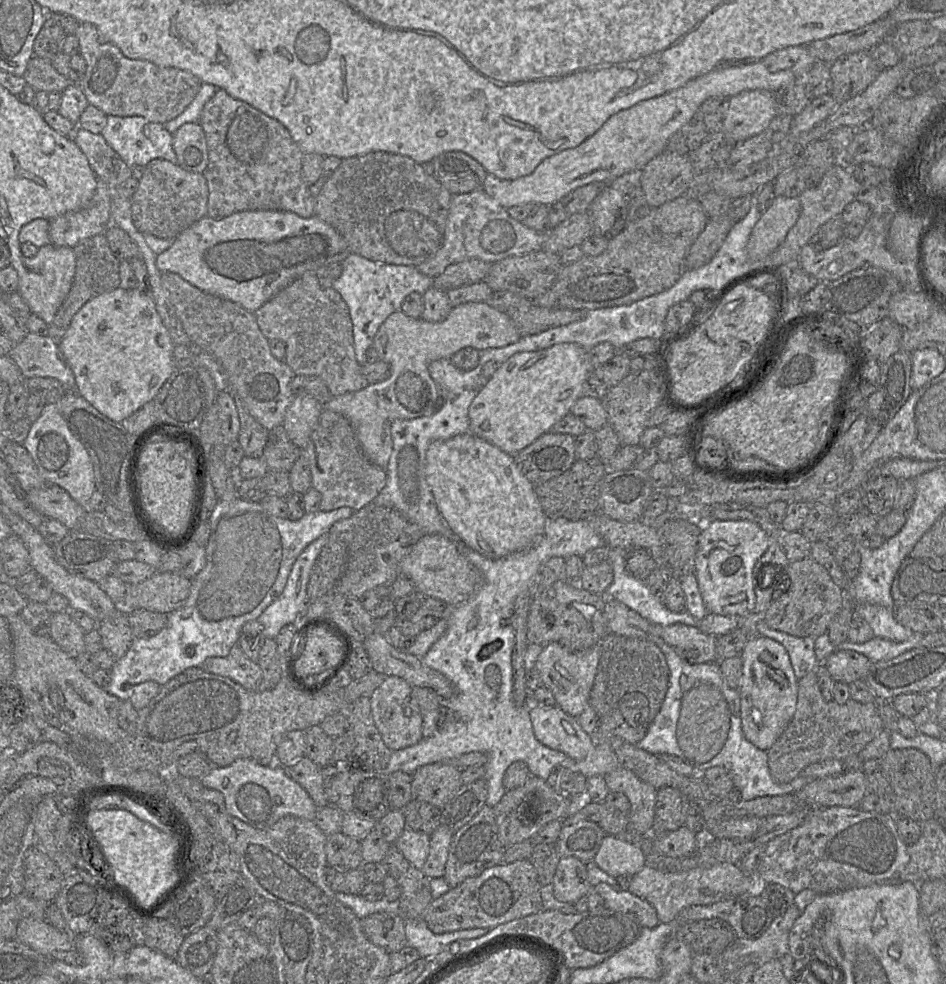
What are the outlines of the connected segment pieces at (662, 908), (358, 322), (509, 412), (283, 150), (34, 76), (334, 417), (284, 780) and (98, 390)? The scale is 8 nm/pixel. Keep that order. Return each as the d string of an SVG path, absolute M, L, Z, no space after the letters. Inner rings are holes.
M720 863L710 867L696 867L685 871L665 871L647 864L639 872L630 877L628 890L649 902L655 908L660 922L672 923L680 911L686 907L692 905L709 905L740 895L752 894L753 878L751 875L745 874L738 865L731 863Z
M352 253L342 262L342 265L342 274L333 281L332 288L341 295L348 306L353 325L355 356L362 366L367 363L366 350L372 346L380 325L390 314L401 310L406 296L413 292L423 295L431 288L433 278L424 275L415 266L384 264Z
M576 343L518 352L499 365L471 402L469 432L515 455L571 413L572 406L582 395L584 382L593 371L588 349Z
M225 90L216 93L204 105L199 121L208 147L208 164L203 172L208 186L207 216L222 219L239 211L289 211L303 218L315 215L316 199L302 175L304 153L294 142L287 128L248 103L235 99Z
M32 56L28 61L23 75L26 84L35 91L62 93L71 81L59 74L51 64L50 59Z
M323 408L306 448L301 451L309 460L311 485L321 494L321 511L331 511L341 507L349 507L357 511L371 503L386 484L385 468L374 464L365 456L350 421L334 411Z
M238 759L226 767L213 767L200 781L223 794L228 814L258 829L268 828L285 816L314 820L318 811L306 790L277 763L263 766L253 759Z
M120 286L87 301L73 316L58 346L74 374L76 392L115 422L124 421L152 401L175 370L175 344L162 322L152 296L137 288L125 289Z

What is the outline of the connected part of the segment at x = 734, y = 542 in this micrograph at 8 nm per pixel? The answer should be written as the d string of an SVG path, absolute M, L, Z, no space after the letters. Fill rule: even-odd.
M707 520L698 541L695 575L708 613L747 618L756 604L754 566L766 552L771 537L748 520Z

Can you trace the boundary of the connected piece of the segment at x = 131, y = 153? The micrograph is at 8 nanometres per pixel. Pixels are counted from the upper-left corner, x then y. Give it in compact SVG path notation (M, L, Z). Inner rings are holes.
M107 115L107 123L101 135L128 167L145 167L151 160L160 158L178 164L173 149L173 136L163 124L150 122L142 116L119 117Z

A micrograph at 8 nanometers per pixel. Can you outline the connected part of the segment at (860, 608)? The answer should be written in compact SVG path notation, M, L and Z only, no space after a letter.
M855 604L855 615L869 624L876 638L903 642L914 633L895 619L893 610L880 605Z

